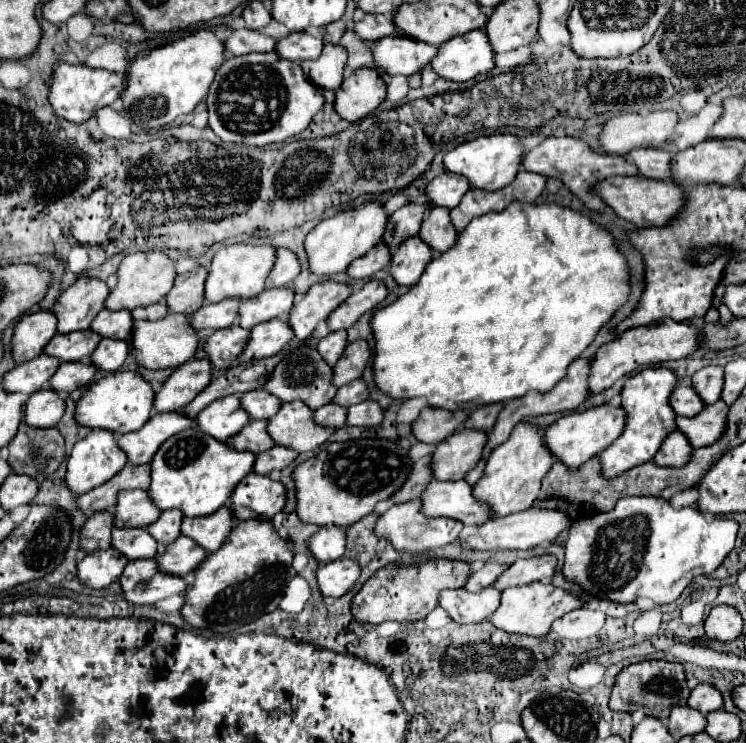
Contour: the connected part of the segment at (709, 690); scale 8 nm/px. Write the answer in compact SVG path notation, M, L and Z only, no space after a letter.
M700 683L692 689L690 699L688 699L688 707L698 709L702 715L714 711L714 709L722 709L722 695L716 687Z

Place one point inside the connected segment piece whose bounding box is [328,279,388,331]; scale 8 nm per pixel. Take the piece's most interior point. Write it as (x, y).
(374, 292)

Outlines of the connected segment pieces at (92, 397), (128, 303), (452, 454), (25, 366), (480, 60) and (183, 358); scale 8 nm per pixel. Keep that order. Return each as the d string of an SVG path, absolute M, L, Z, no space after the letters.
M118 371L96 381L76 405L76 419L90 429L110 429L114 433L138 431L154 409L154 391L150 383L134 371Z
M138 251L124 257L124 261L118 267L118 285L110 291L110 297L106 299L106 307L112 311L118 309L136 309L146 307L150 303L158 303L168 295L168 291L174 287L174 279L178 277L176 261L170 259L164 251Z
M460 429L434 449L434 477L440 481L458 481L478 465L484 457L488 433L480 429Z
M38 355L36 359L30 359L26 363L16 365L12 371L8 371L2 379L2 385L6 391L24 393L30 397L34 391L40 391L48 385L50 377L56 373L60 361L52 355Z
M474 29L444 41L430 61L430 67L442 79L468 81L494 67L494 53L486 33Z
M170 313L158 321L134 321L132 355L146 369L176 369L196 355L198 331L192 327L188 315Z

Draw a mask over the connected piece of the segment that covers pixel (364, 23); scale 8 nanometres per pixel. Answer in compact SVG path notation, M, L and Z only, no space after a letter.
M366 13L364 19L354 23L352 29L364 41L374 41L378 37L386 37L394 33L392 19L388 15L374 15L374 13Z

